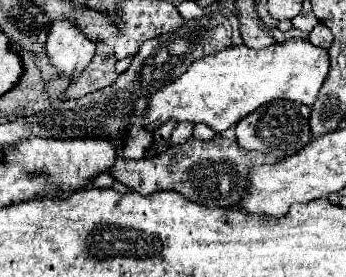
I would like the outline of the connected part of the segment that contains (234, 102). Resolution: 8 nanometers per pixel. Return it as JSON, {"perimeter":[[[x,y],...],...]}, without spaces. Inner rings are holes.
{"perimeter":[[[289,39],[265,49],[233,45],[199,59],[179,79],[155,91],[149,97],[149,107],[143,115],[143,129],[155,121],[161,125],[173,119],[177,123],[205,123],[217,133],[223,133],[241,121],[241,117],[253,113],[253,109],[273,99],[289,99],[295,103],[313,105],[327,73],[327,49],[315,47],[303,39]]]}

